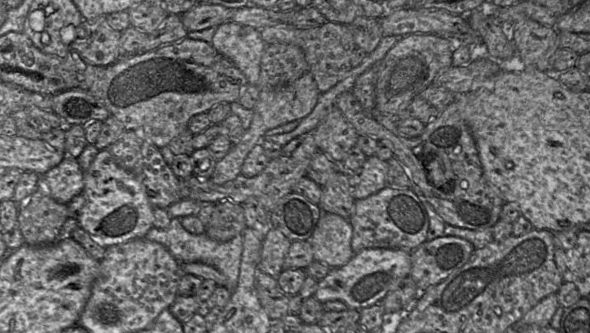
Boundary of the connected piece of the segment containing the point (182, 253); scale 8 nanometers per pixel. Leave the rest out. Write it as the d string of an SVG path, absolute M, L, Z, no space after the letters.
M173 218L166 229L152 227L145 236L146 239L164 245L179 263L202 262L214 266L226 277L226 287L232 294L236 289L240 273L243 251L243 234L240 233L227 242L211 239L204 233L195 235L188 232L182 225L181 219Z

